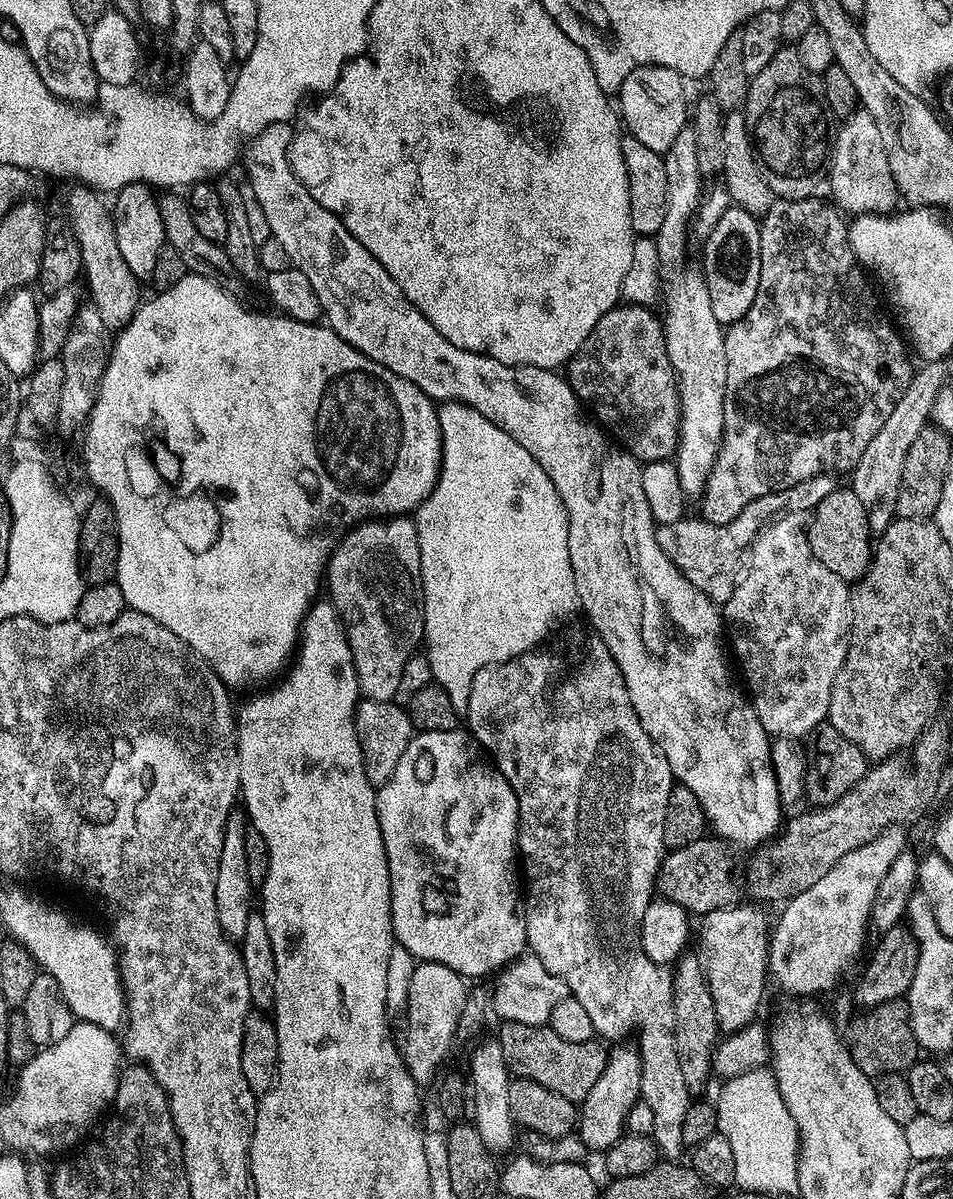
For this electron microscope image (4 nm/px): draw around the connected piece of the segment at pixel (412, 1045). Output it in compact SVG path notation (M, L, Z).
M431 962L417 963L414 978L410 978L408 1034L402 1044L402 1055L410 1078L414 1078L417 1086L437 1079L436 1071L447 1056L450 1044L456 1040L458 1018L462 1018L462 1006L466 1006L470 991L469 985L464 984L467 984L465 977L450 970L450 966Z

